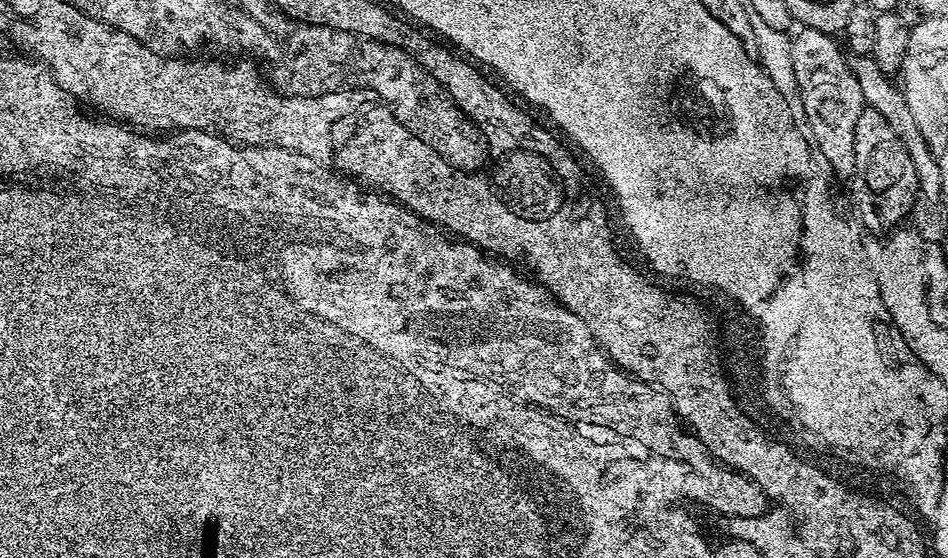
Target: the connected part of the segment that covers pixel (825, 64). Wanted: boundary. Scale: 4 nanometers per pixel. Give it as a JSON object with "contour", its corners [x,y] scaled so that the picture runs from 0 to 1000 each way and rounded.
{"contour":[[[849,52],[845,59],[835,65],[834,120],[838,120],[844,165],[844,194],[852,215],[849,235],[858,251],[860,267],[862,262],[865,274],[871,276],[877,301],[892,319],[900,301],[901,224],[914,192],[912,159],[904,134],[897,129],[874,63],[857,52]]]}

